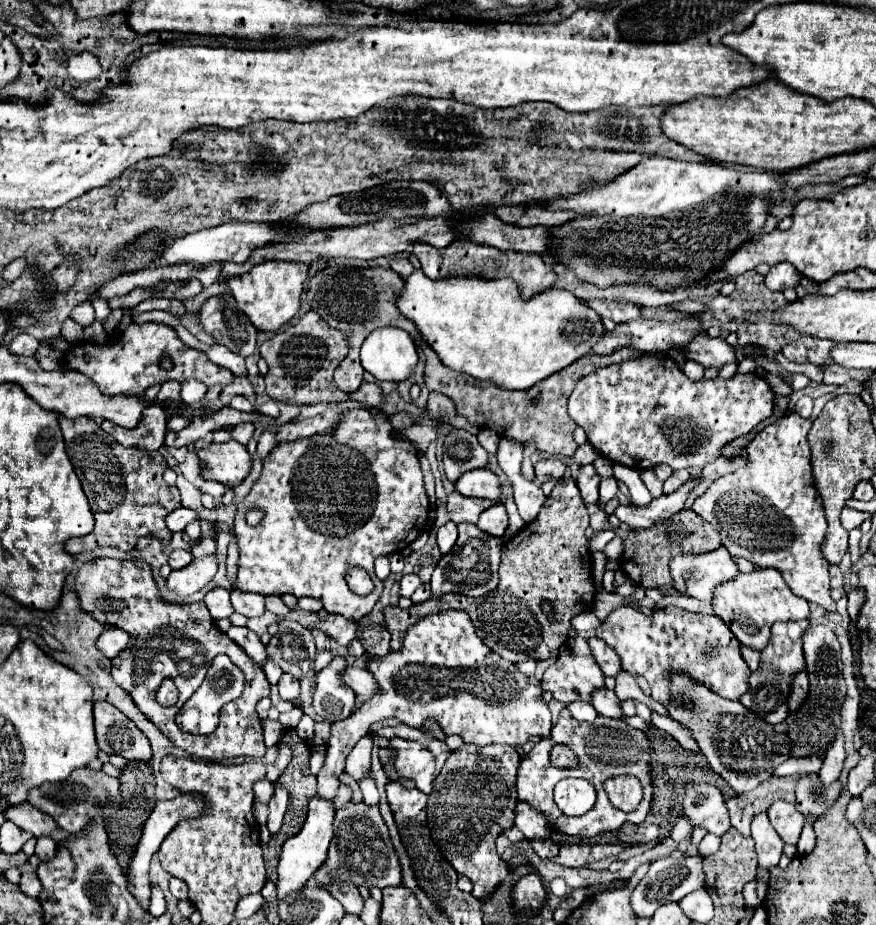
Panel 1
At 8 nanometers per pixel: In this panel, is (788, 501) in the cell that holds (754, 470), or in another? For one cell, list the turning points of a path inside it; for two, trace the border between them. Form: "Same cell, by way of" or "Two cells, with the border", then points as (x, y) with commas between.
Same cell, by way of (783, 503)

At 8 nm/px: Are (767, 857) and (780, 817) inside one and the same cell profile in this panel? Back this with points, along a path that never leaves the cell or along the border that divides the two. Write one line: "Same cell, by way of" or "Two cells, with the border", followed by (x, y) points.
Two cells, with the border (767, 811), (770, 822), (774, 827), (774, 830), (778, 832), (780, 838), (782, 838), (782, 840), (785, 843)

